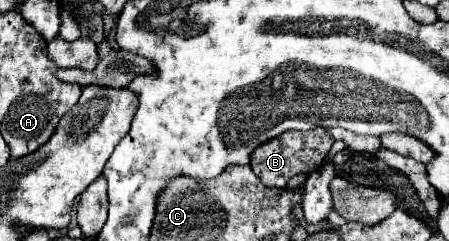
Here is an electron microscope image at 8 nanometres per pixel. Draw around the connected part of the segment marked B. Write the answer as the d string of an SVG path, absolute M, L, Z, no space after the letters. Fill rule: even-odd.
M314 128L314 130L306 130L306 132L298 132L298 130L288 130L264 144L260 144L252 156L250 156L250 166L252 172L266 184L266 186L280 186L284 188L288 184L288 180L296 174L310 174L322 168L324 158L328 156L330 148L332 148L334 138L328 134L328 128Z

